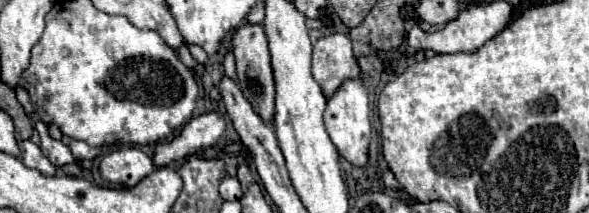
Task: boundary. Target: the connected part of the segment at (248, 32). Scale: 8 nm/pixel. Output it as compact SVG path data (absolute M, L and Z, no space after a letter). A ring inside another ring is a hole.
M242 25L234 31L234 57L236 57L236 73L238 73L238 85L244 93L244 97L250 101L254 111L260 115L260 119L266 125L272 125L274 121L274 77L270 67L270 53L268 53L268 39L262 25Z

